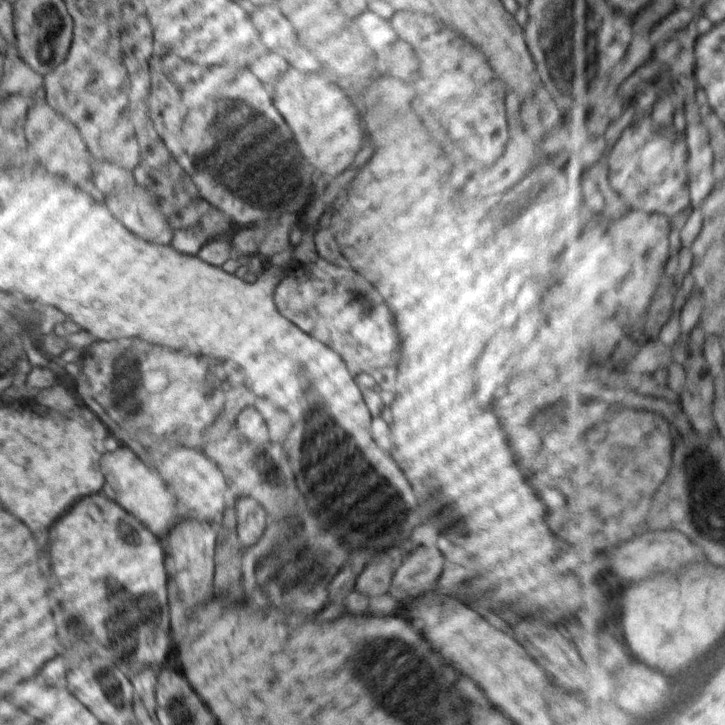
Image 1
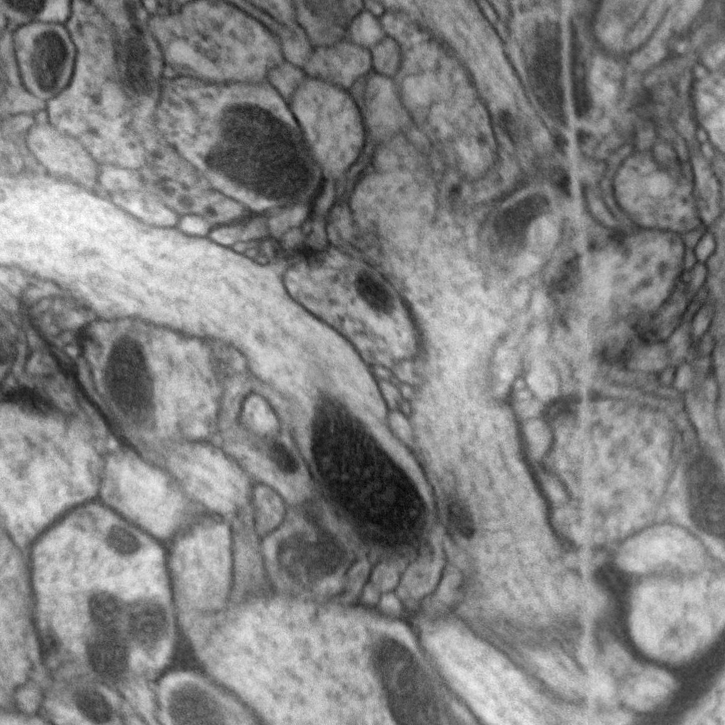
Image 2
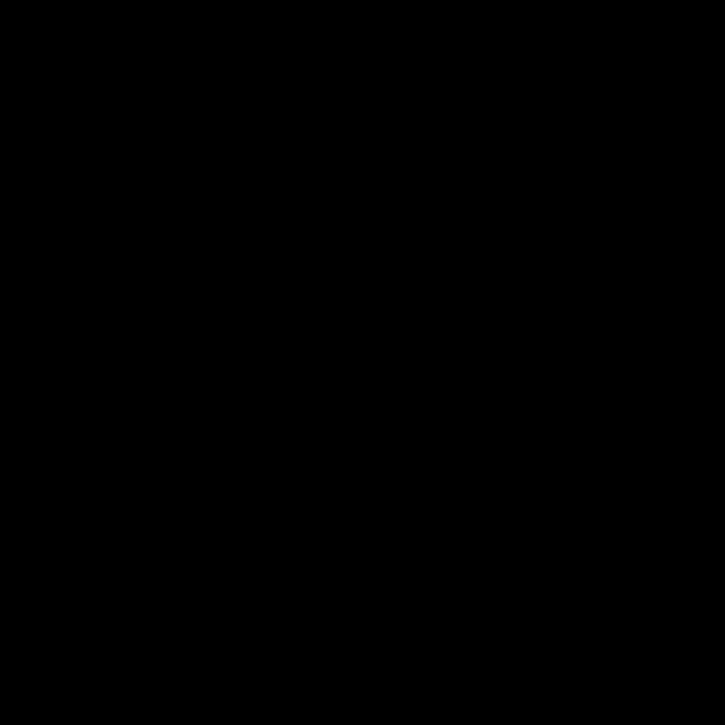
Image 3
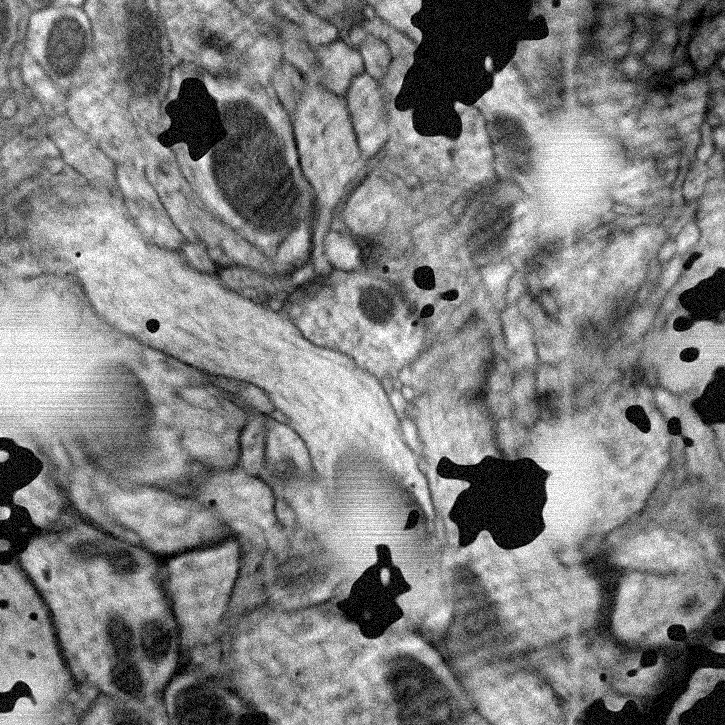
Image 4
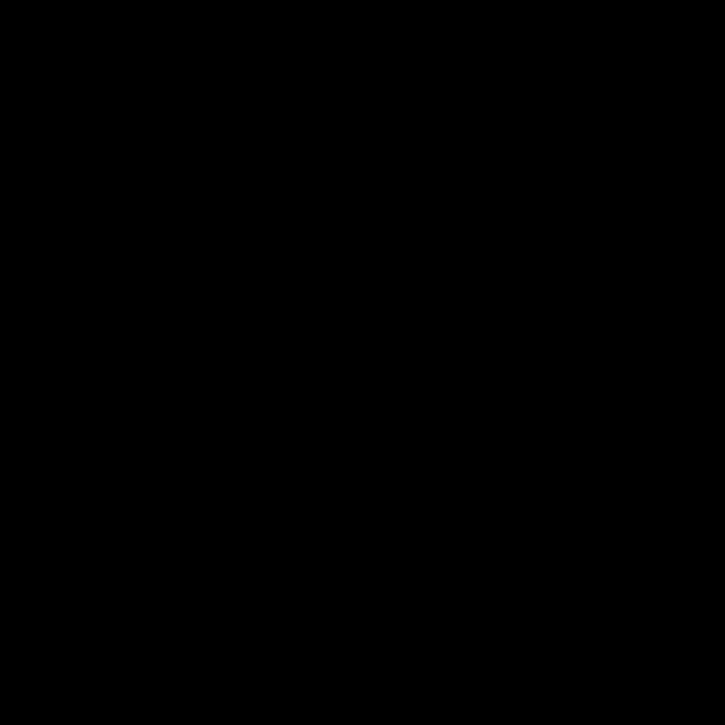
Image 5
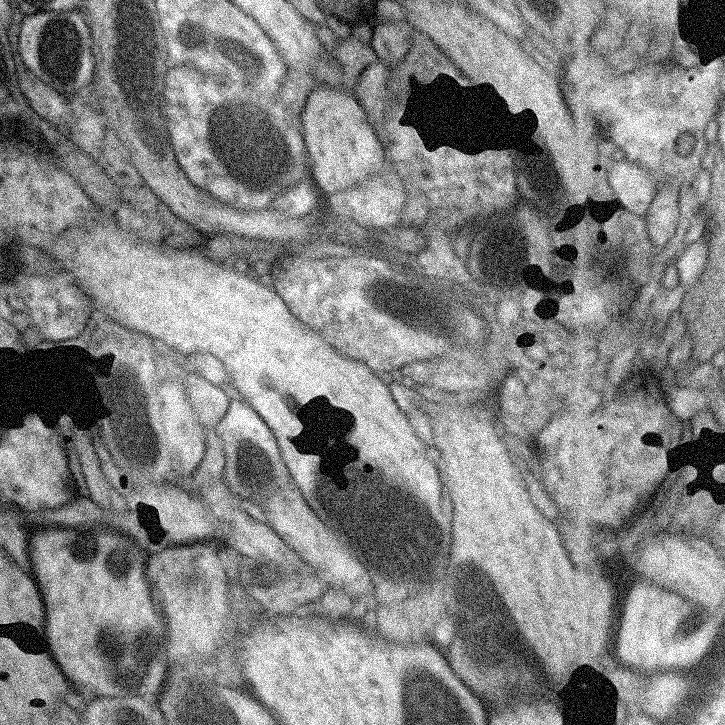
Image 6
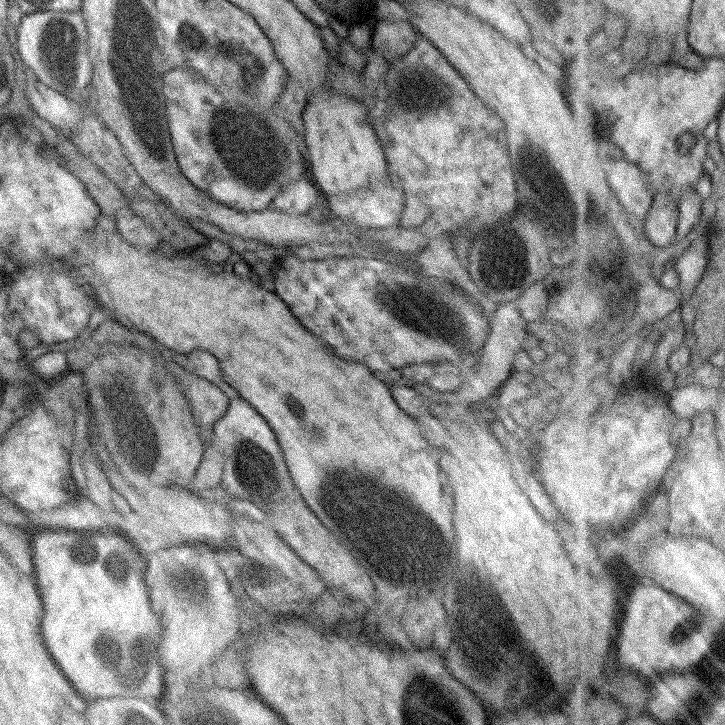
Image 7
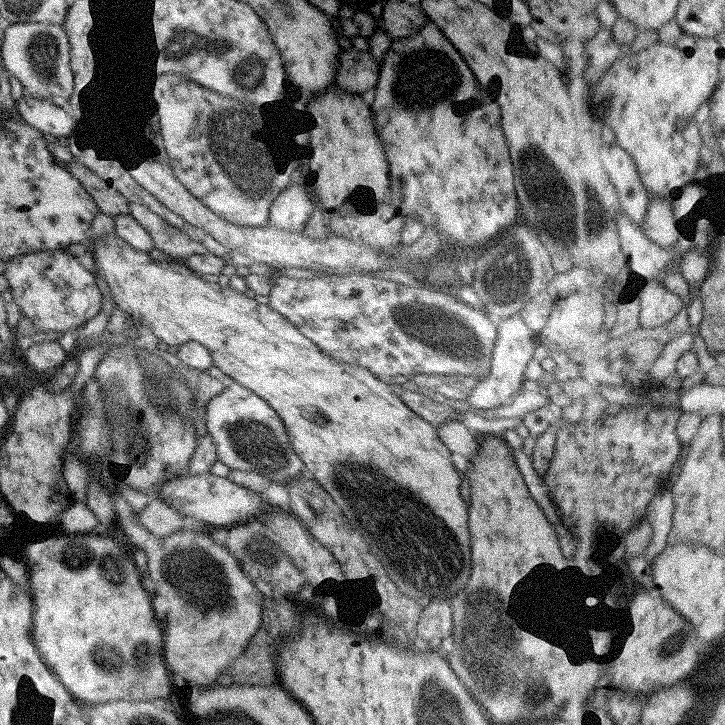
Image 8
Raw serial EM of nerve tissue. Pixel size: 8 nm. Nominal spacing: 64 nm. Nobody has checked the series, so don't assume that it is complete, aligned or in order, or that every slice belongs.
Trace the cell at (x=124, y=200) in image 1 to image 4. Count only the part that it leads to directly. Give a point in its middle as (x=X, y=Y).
(x=154, y=226)

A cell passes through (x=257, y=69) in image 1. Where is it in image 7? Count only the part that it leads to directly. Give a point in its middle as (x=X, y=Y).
(x=292, y=101)

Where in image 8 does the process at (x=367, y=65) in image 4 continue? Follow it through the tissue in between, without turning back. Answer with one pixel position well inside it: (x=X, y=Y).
(x=399, y=20)

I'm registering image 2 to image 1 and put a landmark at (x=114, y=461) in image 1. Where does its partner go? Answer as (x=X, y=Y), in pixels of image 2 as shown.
(x=113, y=463)

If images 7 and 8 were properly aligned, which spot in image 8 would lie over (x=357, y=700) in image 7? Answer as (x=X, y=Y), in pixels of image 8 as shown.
(x=375, y=696)

